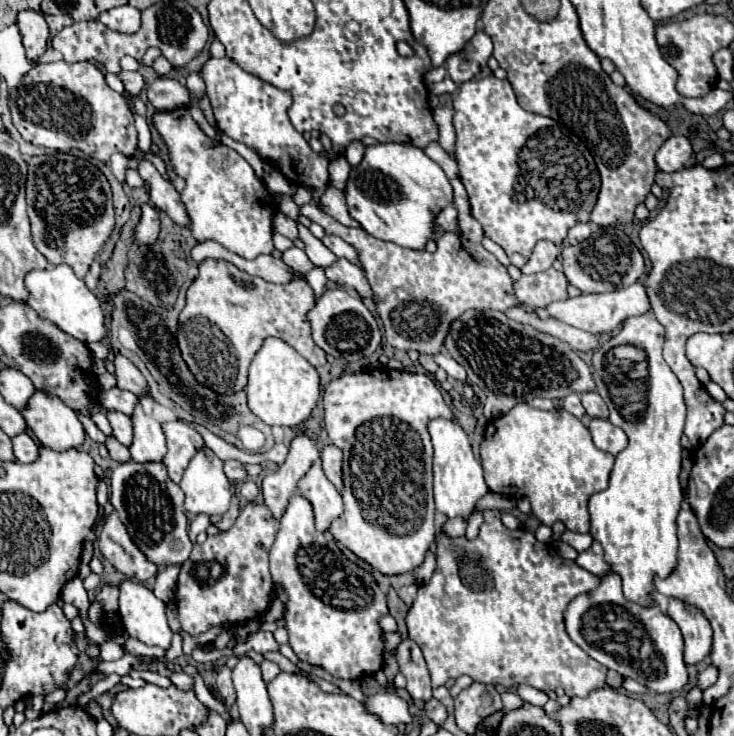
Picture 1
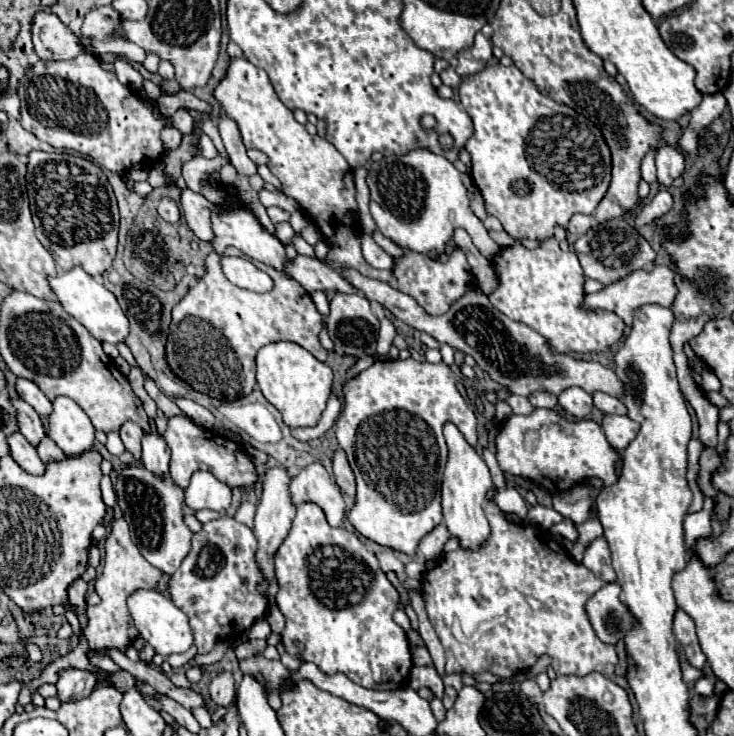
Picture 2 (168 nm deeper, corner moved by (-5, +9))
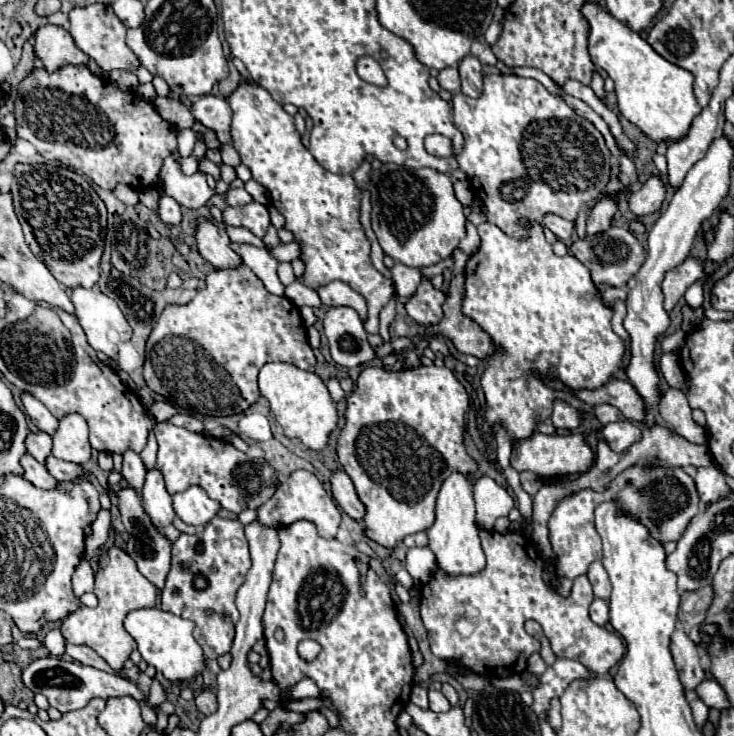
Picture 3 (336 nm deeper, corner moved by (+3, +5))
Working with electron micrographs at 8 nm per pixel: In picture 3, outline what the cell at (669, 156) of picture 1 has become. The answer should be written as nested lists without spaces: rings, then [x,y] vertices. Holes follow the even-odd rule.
[[[650,175],[642,189],[636,191],[632,197],[630,197],[630,209],[632,213],[640,219],[648,213],[654,213],[660,209],[660,205],[664,203],[664,197],[666,197],[666,183],[660,175]]]

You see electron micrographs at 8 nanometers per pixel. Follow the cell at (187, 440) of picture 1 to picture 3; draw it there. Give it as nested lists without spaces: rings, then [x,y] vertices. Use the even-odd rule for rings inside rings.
[[[156,423],[154,433],[158,439],[156,469],[162,471],[170,495],[186,491],[190,485],[200,485],[224,509],[240,513],[244,509],[258,509],[266,503],[278,487],[276,471],[264,459],[250,459],[230,443],[170,423]]]

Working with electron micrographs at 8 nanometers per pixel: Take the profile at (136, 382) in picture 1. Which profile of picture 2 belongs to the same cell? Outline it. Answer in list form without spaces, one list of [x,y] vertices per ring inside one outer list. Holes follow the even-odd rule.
[[[146,379],[146,391],[148,391],[148,395],[154,399],[154,403],[158,405],[158,409],[164,413],[164,417],[176,417],[176,415],[184,415],[180,409],[178,409],[178,405],[174,403],[174,399],[170,399],[170,397],[166,397],[156,385],[154,385],[154,381],[152,379]]]

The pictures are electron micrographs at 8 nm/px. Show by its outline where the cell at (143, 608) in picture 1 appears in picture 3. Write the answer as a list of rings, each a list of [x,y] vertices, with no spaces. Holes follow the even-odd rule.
[[[144,607],[144,609],[130,611],[124,619],[124,627],[138,643],[138,651],[142,653],[144,661],[148,665],[154,665],[166,679],[190,681],[196,673],[200,673],[204,669],[202,649],[192,637],[192,629],[194,629],[192,621],[166,613],[158,607]]]

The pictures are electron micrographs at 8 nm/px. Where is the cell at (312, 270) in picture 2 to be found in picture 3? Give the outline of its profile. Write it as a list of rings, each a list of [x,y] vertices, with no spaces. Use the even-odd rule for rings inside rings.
[[[330,281],[330,283],[320,285],[316,289],[316,293],[318,293],[318,297],[322,299],[324,305],[328,305],[328,307],[350,305],[352,309],[356,309],[360,319],[366,319],[366,303],[364,303],[364,299],[354,289],[350,289],[346,283]]]

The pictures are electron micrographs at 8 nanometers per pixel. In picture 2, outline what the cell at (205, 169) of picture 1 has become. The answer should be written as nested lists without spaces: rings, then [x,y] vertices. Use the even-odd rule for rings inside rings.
[[[238,205],[238,207],[232,207],[232,209],[226,209],[222,207],[222,213],[212,213],[212,229],[214,229],[214,235],[216,239],[212,241],[212,247],[216,253],[222,253],[228,245],[234,245],[238,247],[244,255],[248,255],[250,259],[258,259],[278,271],[284,269],[284,263],[286,263],[286,249],[284,245],[280,243],[278,237],[270,235],[260,223],[258,219],[252,215],[250,209],[246,209],[244,205]]]

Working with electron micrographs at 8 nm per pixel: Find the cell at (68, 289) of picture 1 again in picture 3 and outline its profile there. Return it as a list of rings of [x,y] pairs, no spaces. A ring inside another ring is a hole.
[[[74,287],[68,291],[68,297],[70,301],[74,303],[74,315],[78,319],[78,323],[82,325],[84,333],[86,333],[86,339],[88,343],[96,349],[96,351],[102,351],[106,353],[110,359],[116,357],[118,353],[118,345],[124,343],[124,341],[130,341],[132,337],[132,329],[130,325],[126,323],[122,311],[118,309],[116,301],[106,297],[102,291],[98,289],[84,289],[84,287]]]

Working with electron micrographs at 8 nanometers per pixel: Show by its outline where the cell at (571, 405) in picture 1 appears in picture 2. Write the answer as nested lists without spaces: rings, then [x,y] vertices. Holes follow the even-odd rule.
[[[570,387],[570,389],[564,389],[560,395],[558,395],[558,405],[570,413],[572,417],[576,419],[586,419],[592,411],[592,395],[586,393],[584,389],[580,387]]]

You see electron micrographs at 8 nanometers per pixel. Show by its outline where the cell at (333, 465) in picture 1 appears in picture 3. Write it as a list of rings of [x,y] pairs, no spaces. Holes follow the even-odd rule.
[[[338,469],[332,473],[330,477],[330,483],[332,483],[332,495],[336,499],[336,503],[356,521],[362,519],[364,515],[364,505],[358,501],[358,495],[354,491],[354,485],[352,485],[352,479],[346,475],[344,469]]]

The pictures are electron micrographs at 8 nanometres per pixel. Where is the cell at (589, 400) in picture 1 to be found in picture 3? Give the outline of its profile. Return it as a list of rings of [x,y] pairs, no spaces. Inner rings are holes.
[[[596,405],[596,407],[594,407],[594,413],[596,413],[596,419],[598,419],[602,425],[624,419],[624,415],[622,415],[616,407],[612,407],[612,405]]]

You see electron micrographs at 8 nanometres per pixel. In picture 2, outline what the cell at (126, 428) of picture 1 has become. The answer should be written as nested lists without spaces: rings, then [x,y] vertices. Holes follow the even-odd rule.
[[[128,421],[128,423],[124,423],[122,429],[120,429],[120,437],[122,437],[124,445],[126,445],[126,451],[130,451],[130,453],[134,455],[136,463],[140,463],[140,441],[142,441],[142,429],[140,429],[136,423]]]

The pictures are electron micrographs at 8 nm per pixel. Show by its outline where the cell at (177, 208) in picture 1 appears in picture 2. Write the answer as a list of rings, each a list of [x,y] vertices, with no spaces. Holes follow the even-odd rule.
[[[182,177],[176,181],[176,185],[182,191],[182,211],[186,215],[188,227],[194,231],[194,235],[198,239],[202,239],[206,243],[212,243],[214,231],[212,231],[212,225],[210,225],[210,209],[214,209],[214,203],[210,203],[202,195],[190,191]]]

